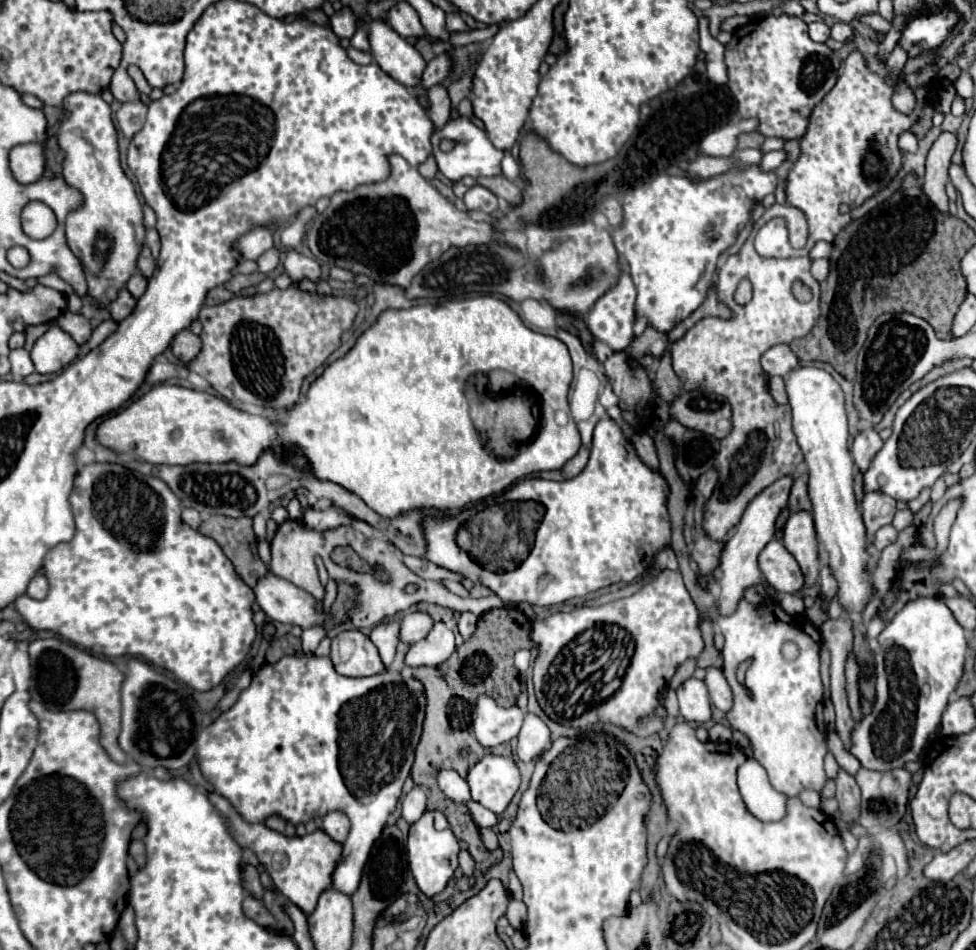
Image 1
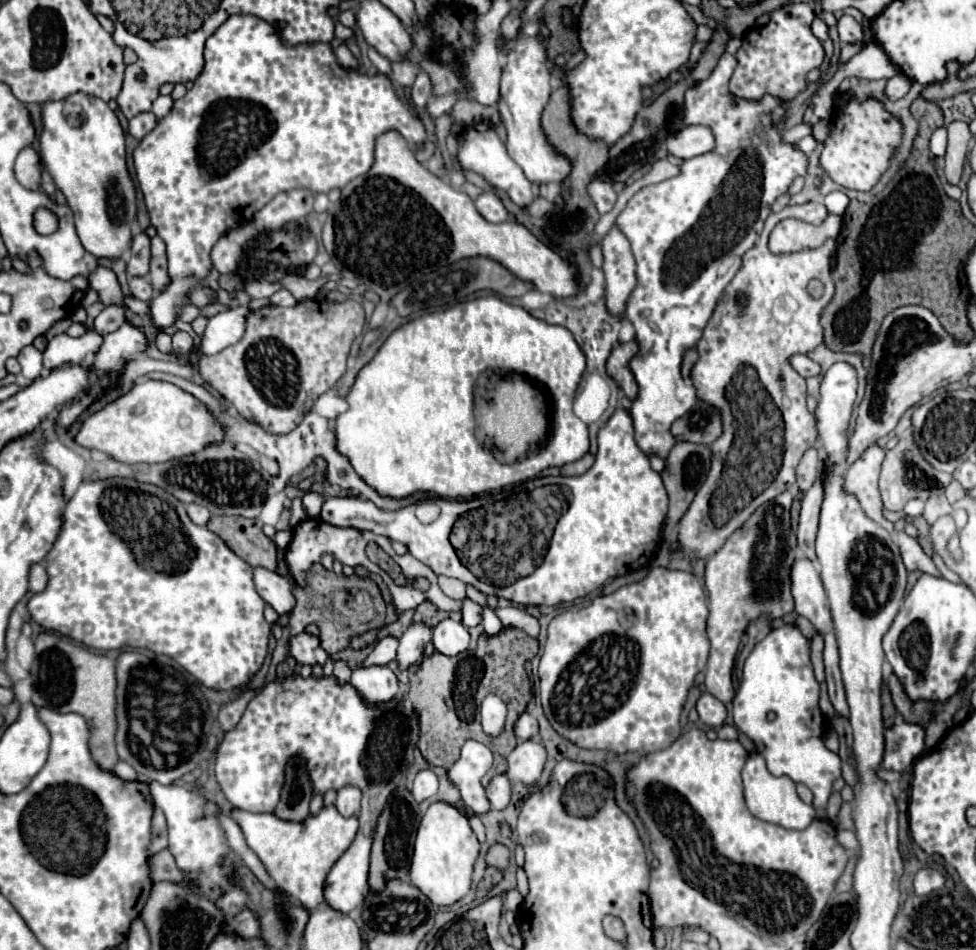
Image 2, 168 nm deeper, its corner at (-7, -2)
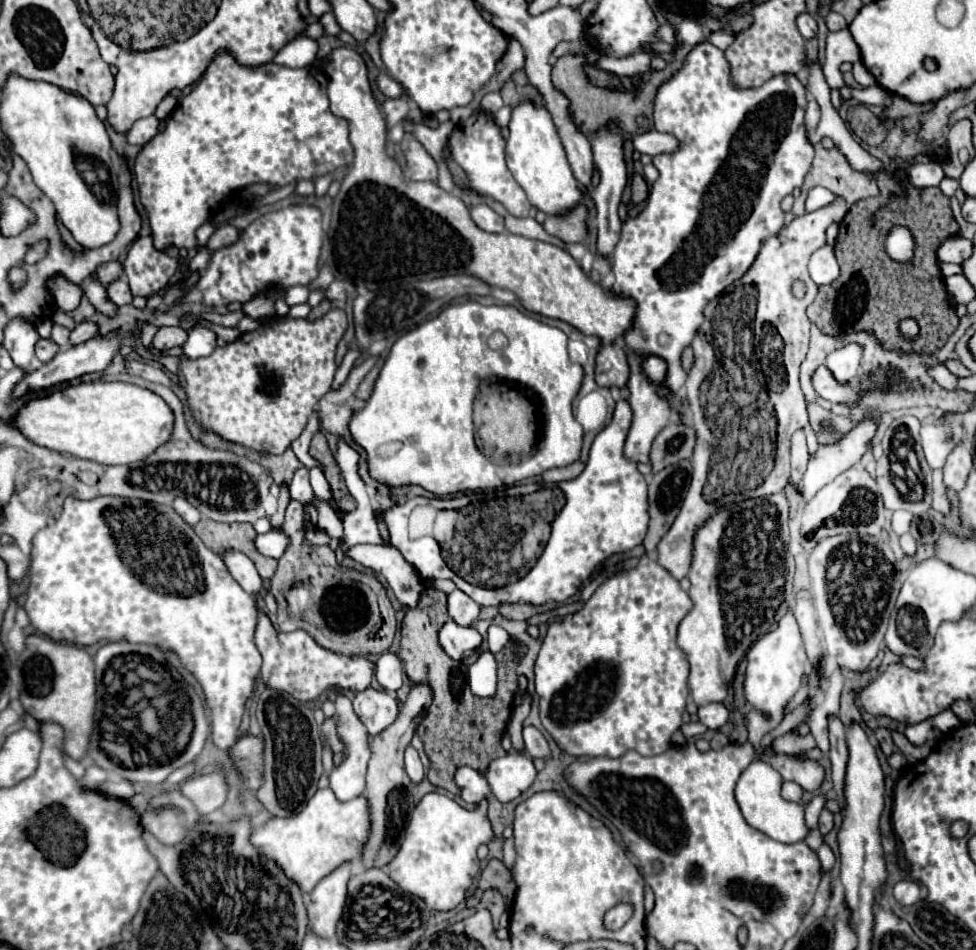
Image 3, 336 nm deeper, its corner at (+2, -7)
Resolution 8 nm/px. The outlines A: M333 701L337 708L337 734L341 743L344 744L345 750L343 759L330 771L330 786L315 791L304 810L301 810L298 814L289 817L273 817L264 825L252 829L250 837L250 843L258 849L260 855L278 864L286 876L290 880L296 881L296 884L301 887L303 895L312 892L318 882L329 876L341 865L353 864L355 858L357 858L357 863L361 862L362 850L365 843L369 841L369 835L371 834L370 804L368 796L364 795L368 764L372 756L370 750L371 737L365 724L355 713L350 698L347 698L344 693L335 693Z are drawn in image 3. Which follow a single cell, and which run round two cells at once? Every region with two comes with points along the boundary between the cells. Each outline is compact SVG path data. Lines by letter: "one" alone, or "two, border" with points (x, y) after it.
A: two, border (329, 787), (340, 800), (350, 799), (353, 796), (363, 794)

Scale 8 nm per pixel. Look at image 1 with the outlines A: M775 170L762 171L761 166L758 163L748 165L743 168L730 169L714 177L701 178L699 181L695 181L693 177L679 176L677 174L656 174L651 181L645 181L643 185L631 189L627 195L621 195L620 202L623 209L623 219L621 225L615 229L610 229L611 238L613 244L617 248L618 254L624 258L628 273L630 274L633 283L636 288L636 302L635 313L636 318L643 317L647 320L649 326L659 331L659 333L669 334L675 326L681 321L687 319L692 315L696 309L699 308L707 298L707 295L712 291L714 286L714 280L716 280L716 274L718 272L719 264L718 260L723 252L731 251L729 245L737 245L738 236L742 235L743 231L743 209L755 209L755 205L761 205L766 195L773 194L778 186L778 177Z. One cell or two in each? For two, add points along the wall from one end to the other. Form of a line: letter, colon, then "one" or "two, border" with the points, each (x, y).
A: one

